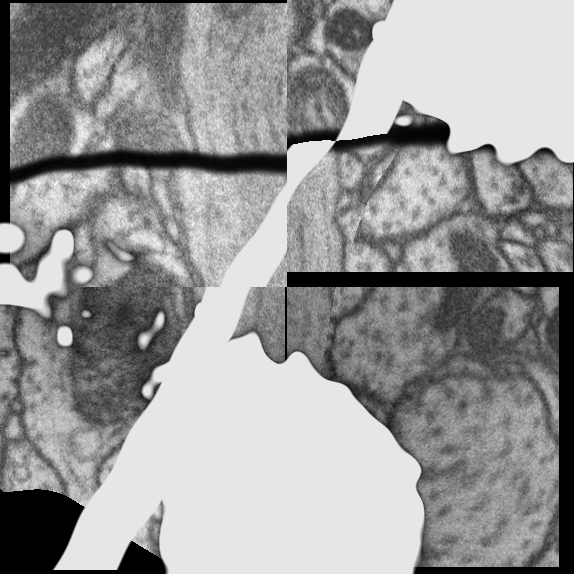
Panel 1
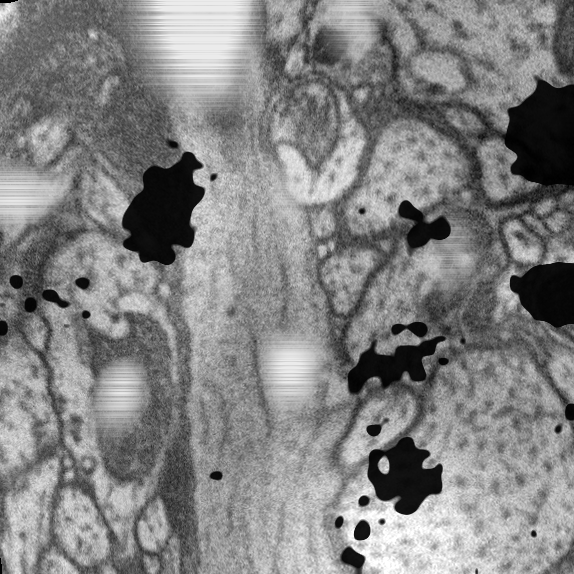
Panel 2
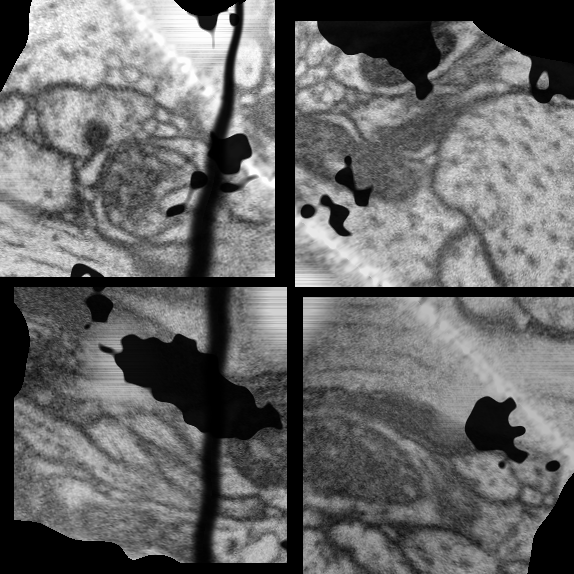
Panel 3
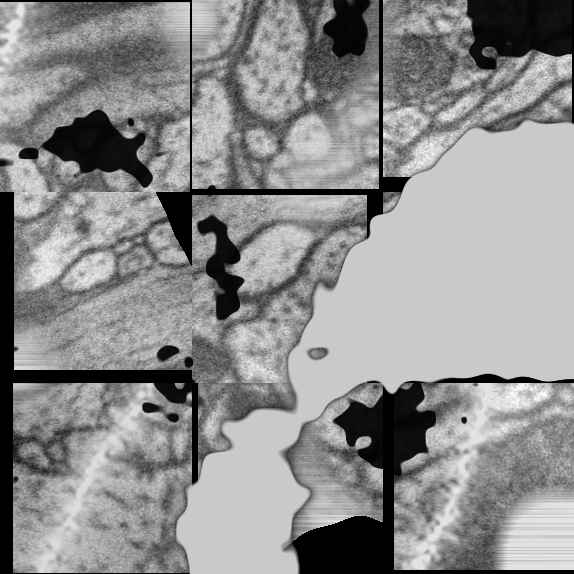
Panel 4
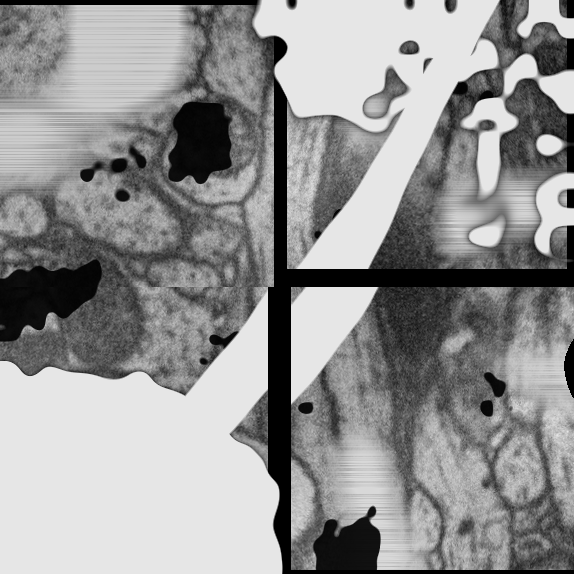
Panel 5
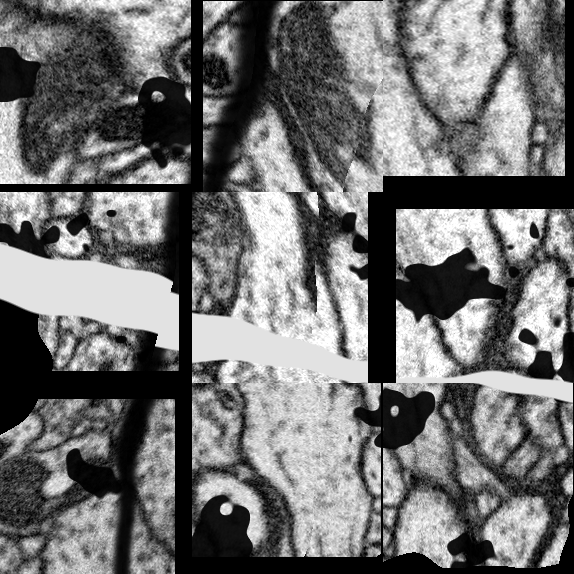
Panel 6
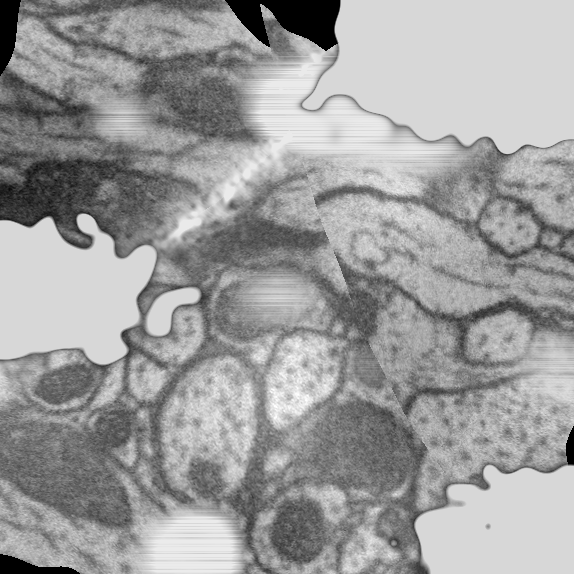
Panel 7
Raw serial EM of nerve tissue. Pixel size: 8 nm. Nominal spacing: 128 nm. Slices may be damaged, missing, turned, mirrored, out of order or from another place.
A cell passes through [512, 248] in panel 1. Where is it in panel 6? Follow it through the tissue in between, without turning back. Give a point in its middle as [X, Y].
[98, 363]

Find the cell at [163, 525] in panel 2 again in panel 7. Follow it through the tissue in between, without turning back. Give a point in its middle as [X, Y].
[504, 223]

